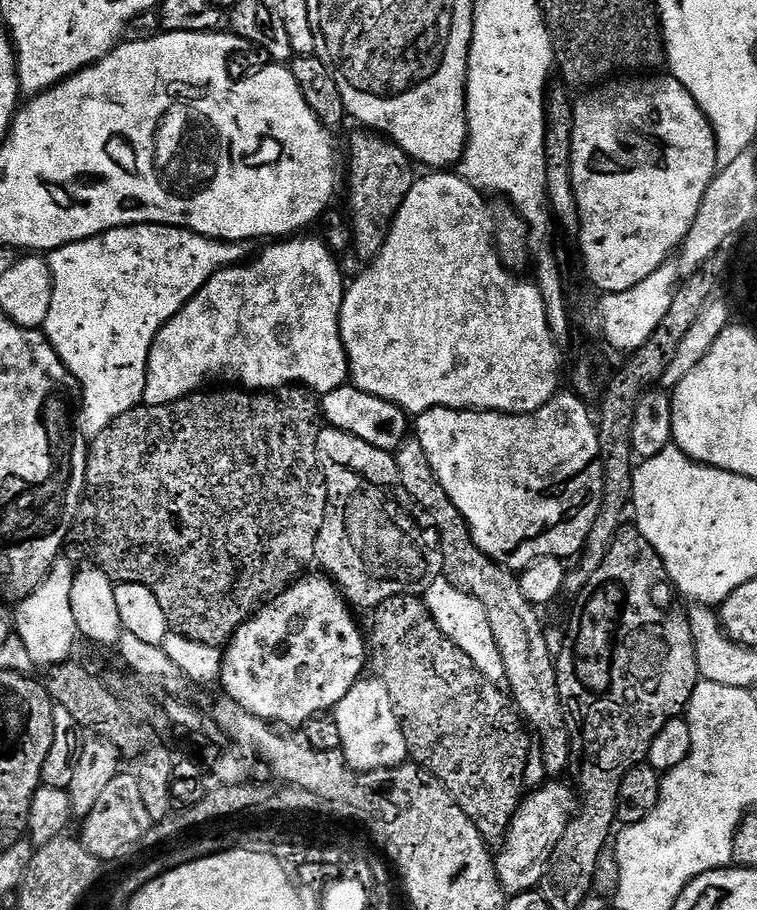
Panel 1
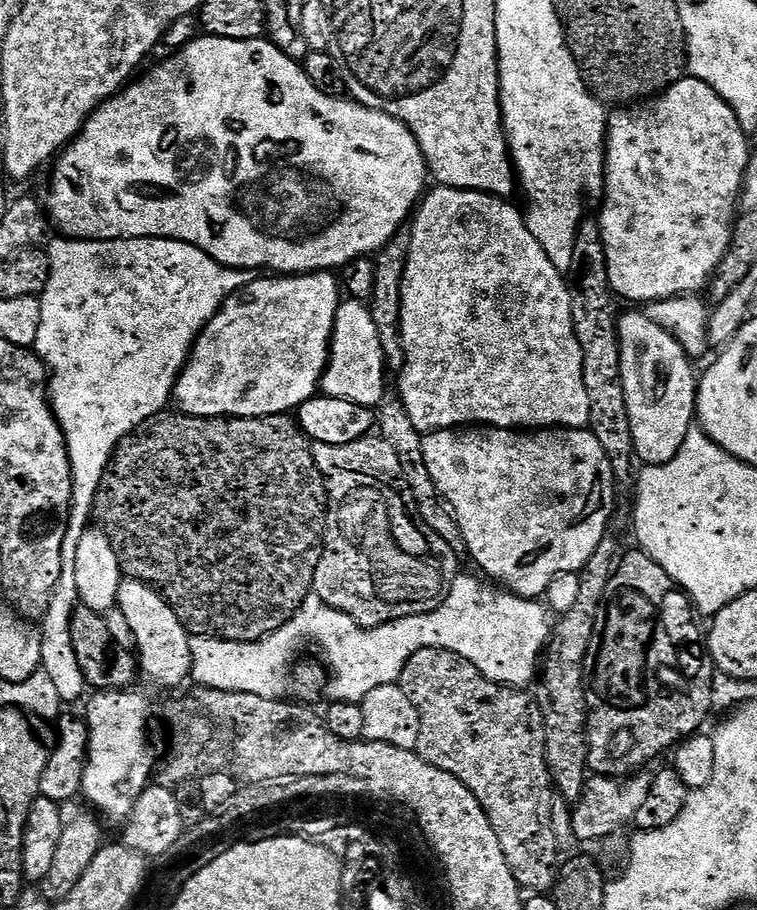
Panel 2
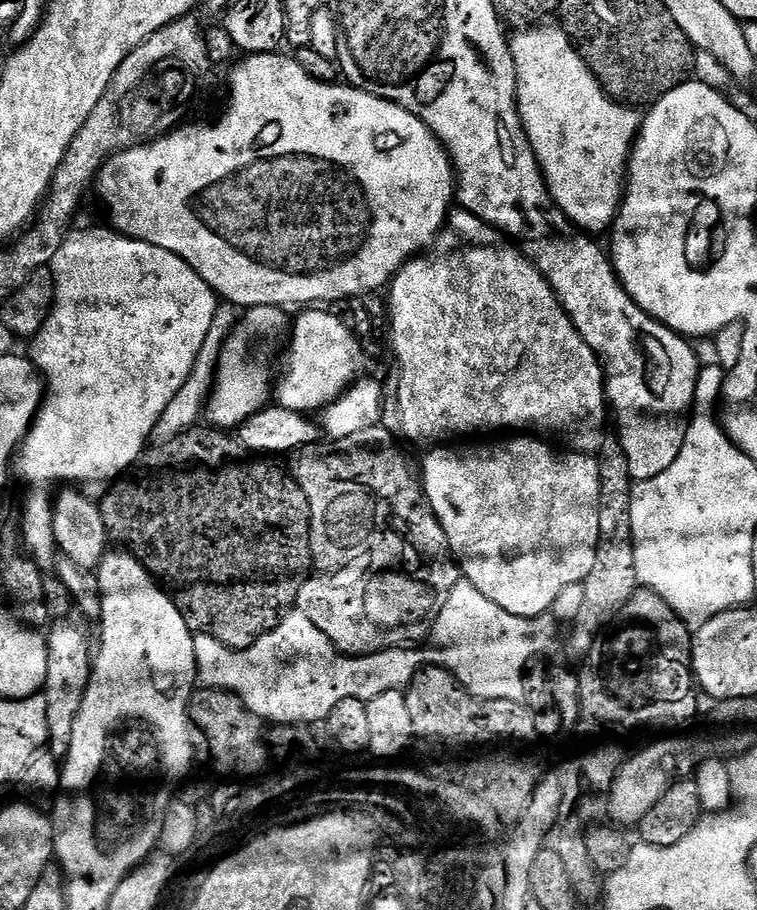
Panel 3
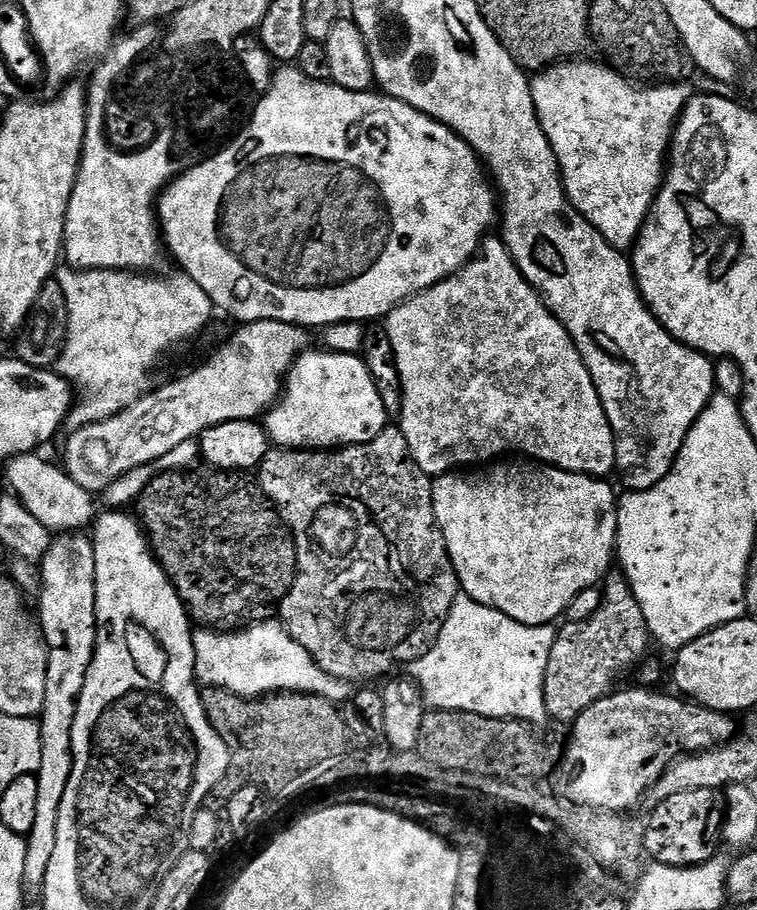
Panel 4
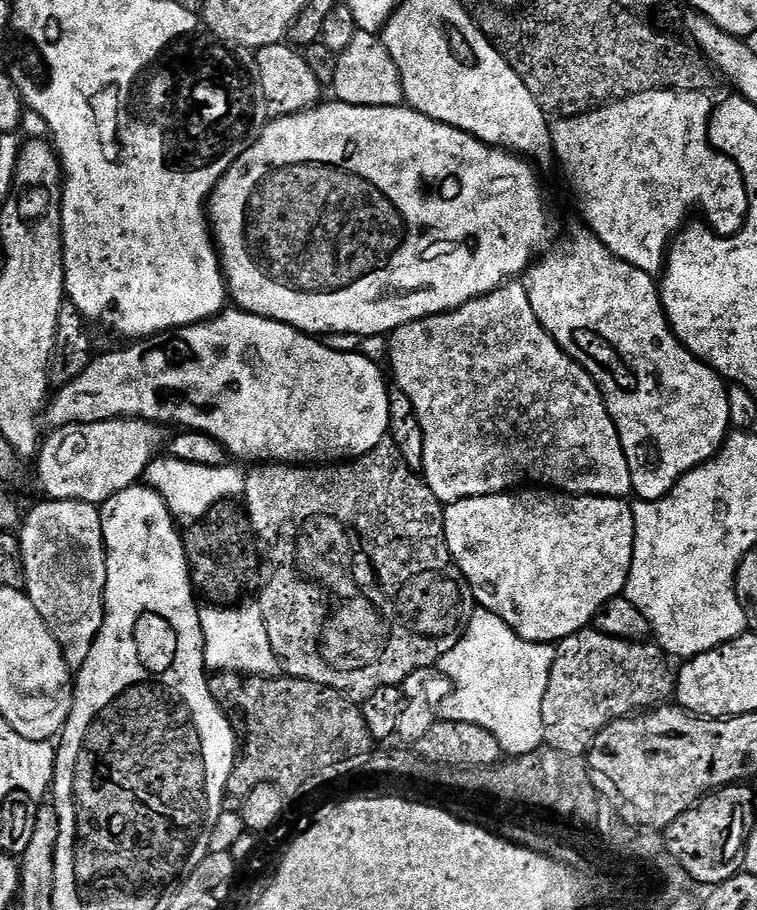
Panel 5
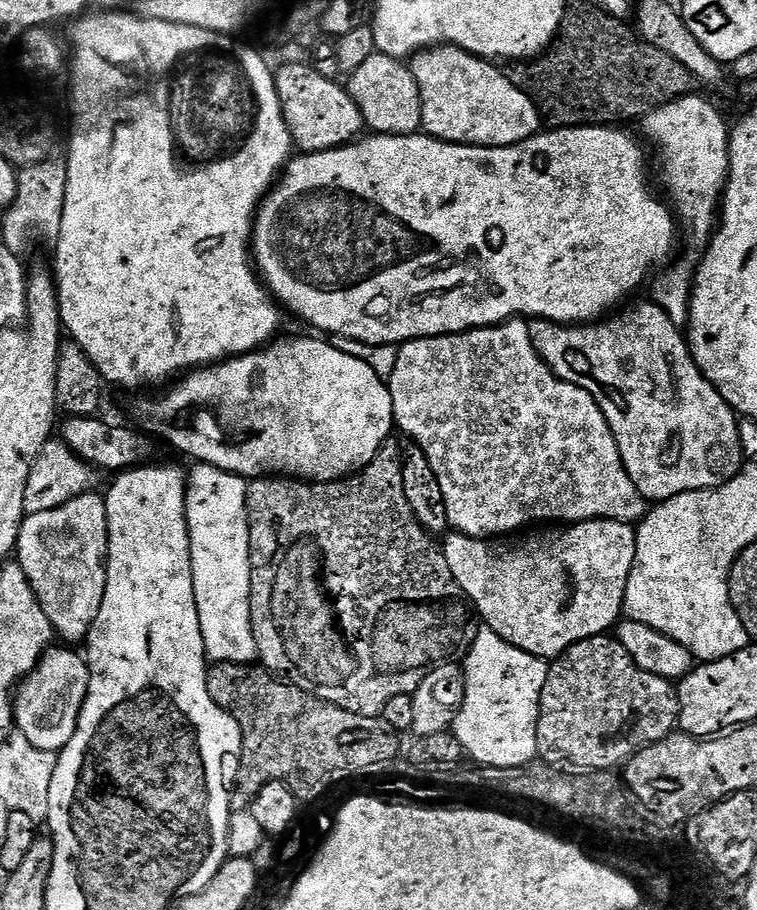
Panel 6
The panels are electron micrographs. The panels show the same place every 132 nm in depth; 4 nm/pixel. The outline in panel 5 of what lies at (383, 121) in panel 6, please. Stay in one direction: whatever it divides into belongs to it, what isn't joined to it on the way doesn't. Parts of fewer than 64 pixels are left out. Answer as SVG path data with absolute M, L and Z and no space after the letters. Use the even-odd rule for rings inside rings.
M357 29L349 46L337 55L334 70L333 95L348 105L390 106L401 105L404 87L401 86L398 68L386 50L383 41L373 32Z

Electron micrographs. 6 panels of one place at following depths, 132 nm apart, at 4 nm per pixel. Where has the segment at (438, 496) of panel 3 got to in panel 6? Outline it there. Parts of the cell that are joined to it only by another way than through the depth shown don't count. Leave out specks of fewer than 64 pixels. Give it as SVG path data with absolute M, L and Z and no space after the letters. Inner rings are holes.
M581 520L565 529L545 548L507 548L504 544L491 544L491 539L465 534L452 534L442 544L453 577L471 607L480 611L488 623L485 625L506 642L549 662L579 640L602 636L616 628L624 610L626 582L636 553L636 528L623 520Z

